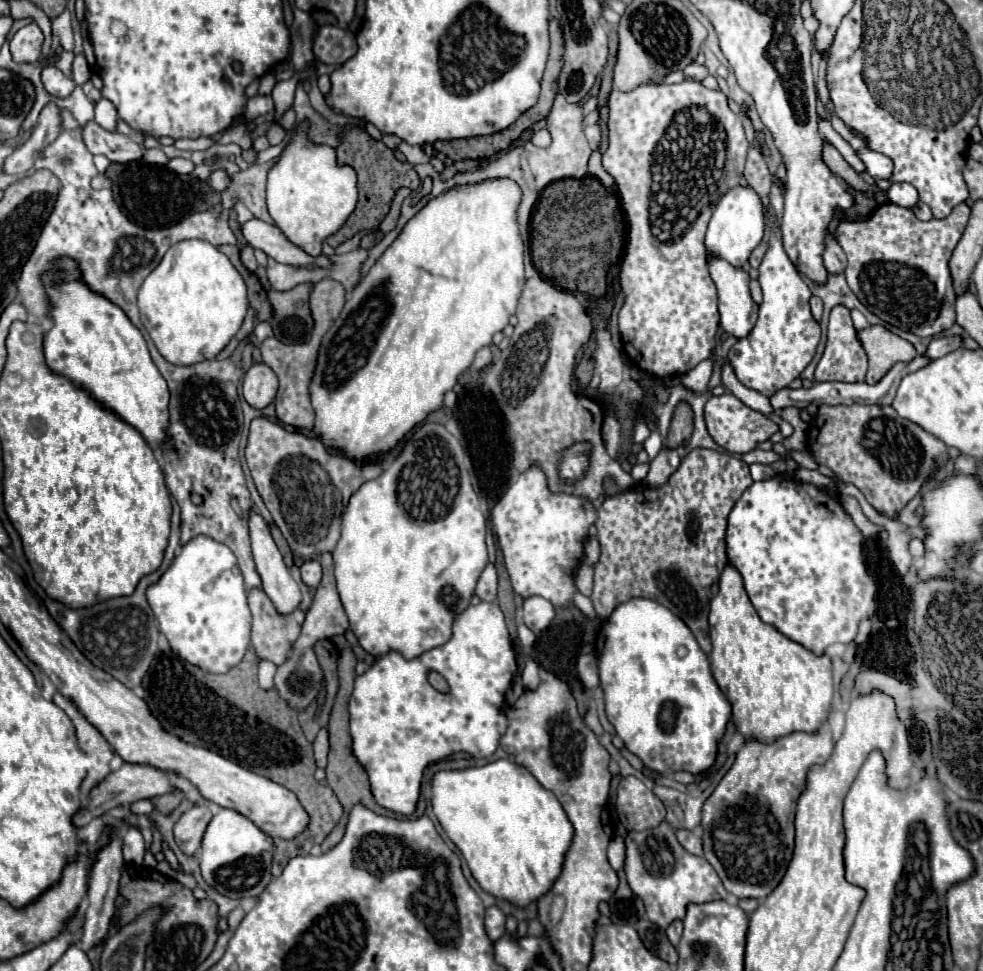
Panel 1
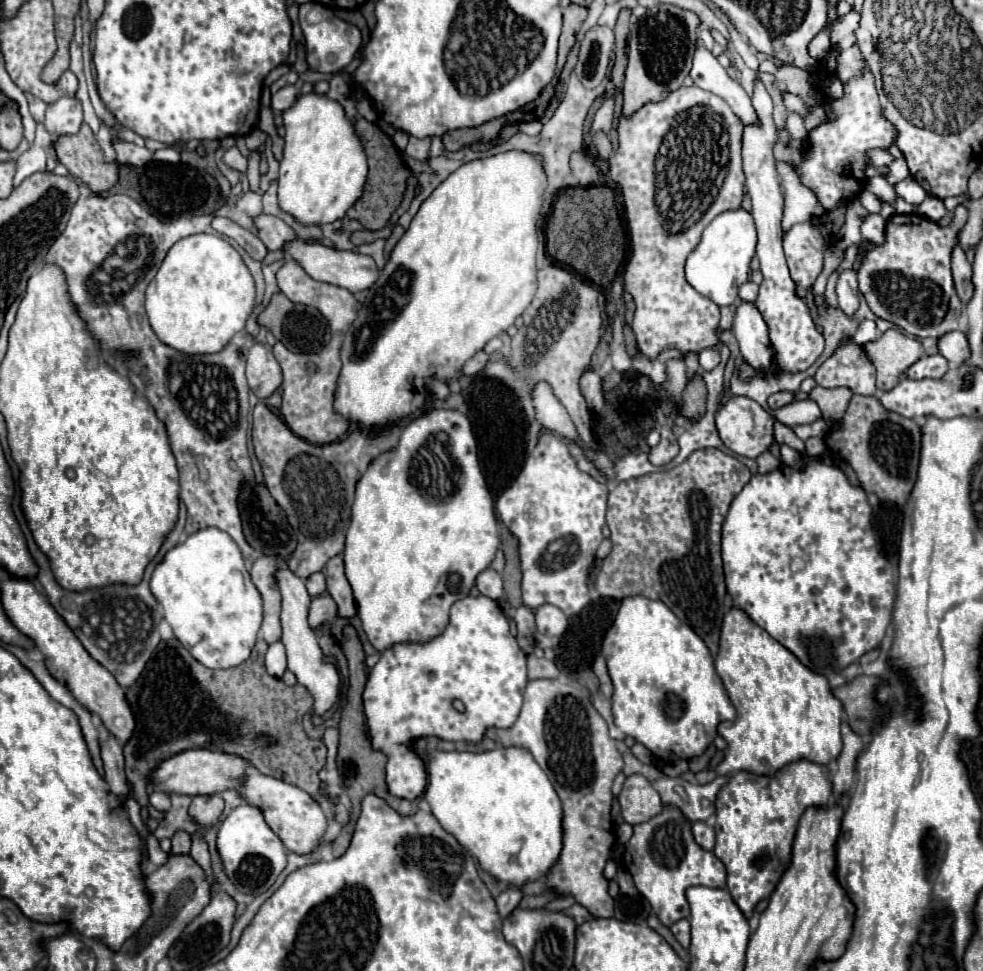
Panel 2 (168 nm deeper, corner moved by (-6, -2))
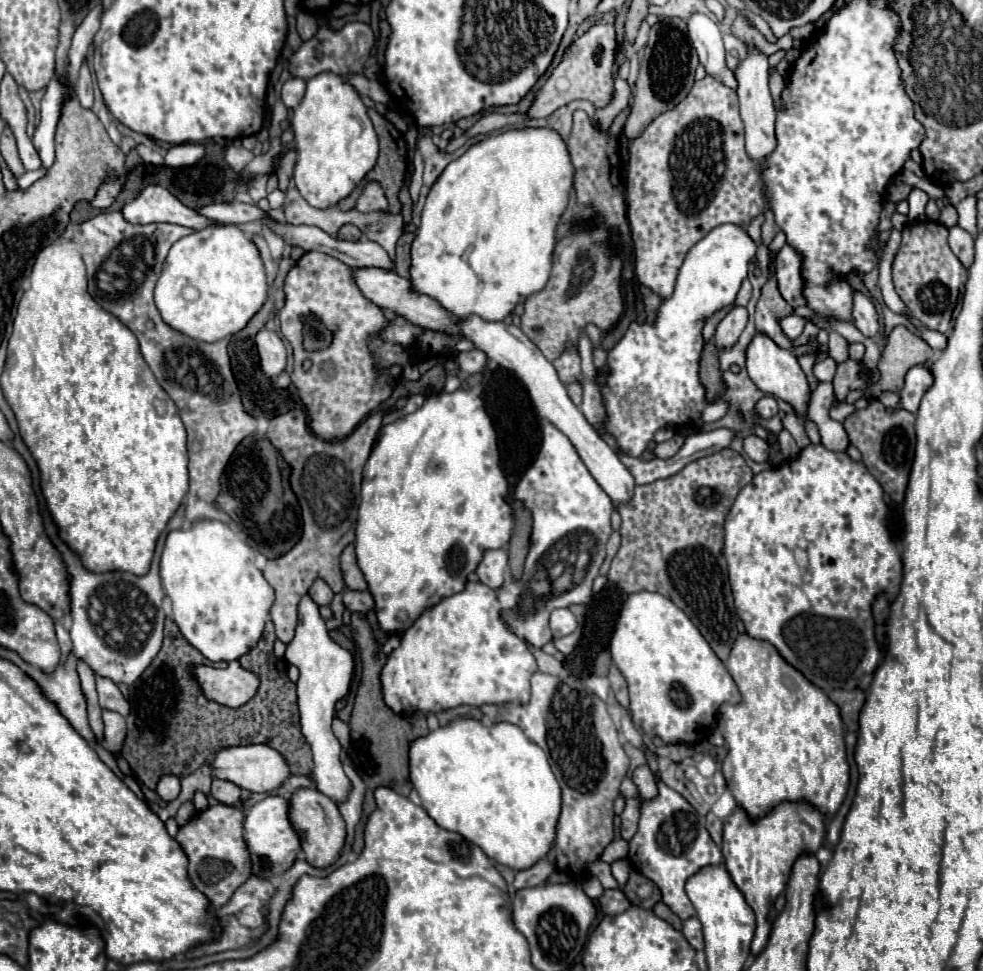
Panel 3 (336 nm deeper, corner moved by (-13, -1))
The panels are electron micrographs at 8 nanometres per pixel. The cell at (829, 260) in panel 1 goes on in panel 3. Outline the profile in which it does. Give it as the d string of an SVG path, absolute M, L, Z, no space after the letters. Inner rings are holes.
M861 291L853 293L853 325L865 335L865 337L873 337L879 331L879 323L877 323L877 311L871 303L871 299L867 295L863 295Z

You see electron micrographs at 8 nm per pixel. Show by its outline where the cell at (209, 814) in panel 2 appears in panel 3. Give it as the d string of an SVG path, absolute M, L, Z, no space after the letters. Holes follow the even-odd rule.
M213 779L211 785L211 797L217 799L219 803L237 803L241 797L241 787L233 785L233 783L225 783L221 779Z

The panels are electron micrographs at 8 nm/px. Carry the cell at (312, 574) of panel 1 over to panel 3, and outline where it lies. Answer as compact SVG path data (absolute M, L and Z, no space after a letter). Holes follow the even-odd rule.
M315 579L315 583L309 589L309 595L317 605L329 605L329 601L333 599L333 591L323 579Z

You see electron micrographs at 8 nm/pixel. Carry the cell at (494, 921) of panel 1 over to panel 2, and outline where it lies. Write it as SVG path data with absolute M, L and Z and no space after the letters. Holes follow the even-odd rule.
M510 886L506 888L498 898L496 898L496 906L498 906L498 912L502 918L506 918L522 900L522 890L516 888L516 886Z

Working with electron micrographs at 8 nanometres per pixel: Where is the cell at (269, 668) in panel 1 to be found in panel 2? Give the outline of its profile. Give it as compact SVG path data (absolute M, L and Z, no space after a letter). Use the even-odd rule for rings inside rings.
M274 642L268 652L266 652L266 668L272 676L282 676L282 672L286 670L286 654L284 654L284 646L280 642Z

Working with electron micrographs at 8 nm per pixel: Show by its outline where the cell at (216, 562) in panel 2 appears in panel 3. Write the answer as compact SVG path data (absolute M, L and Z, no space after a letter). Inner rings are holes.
M197 521L189 529L171 531L167 535L161 555L161 583L173 603L173 619L183 637L213 663L239 659L257 645L263 633L269 609L273 605L273 587L265 581L253 559L253 549L221 521Z

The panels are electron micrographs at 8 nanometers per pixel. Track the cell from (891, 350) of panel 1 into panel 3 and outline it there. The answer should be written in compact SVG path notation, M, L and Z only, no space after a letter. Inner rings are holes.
M895 327L889 333L887 345L885 345L881 359L877 363L877 367L881 371L881 379L877 381L877 385L871 385L867 391L851 391L845 399L845 403L855 403L861 395L867 399L873 399L881 391L897 391L899 393L907 371L913 365L927 363L929 355L933 359L935 351L929 349L929 345L921 337L913 335L907 327Z

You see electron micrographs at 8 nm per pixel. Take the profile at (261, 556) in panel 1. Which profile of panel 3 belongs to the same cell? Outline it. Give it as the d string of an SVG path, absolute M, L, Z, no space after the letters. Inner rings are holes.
M305 593L299 601L297 629L293 641L287 645L285 659L299 669L297 681L297 697L299 697L299 713L301 713L301 729L313 751L313 779L317 781L317 789L331 797L333 801L343 801L349 793L349 779L343 773L339 751L341 745L331 731L331 721L335 715L335 703L343 699L349 691L351 675L353 675L353 657L347 649L339 647L327 633L325 621L319 613L319 605Z

